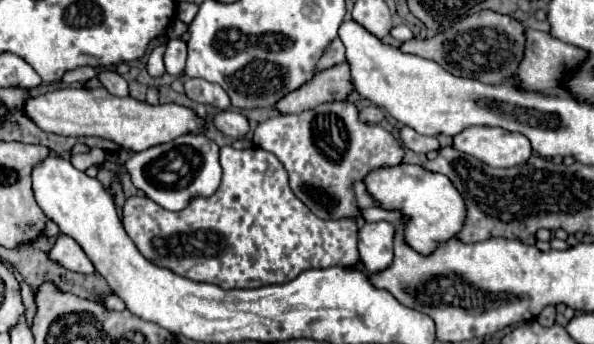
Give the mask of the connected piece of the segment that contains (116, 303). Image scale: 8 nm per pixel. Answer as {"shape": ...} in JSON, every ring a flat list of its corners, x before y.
{"shape":[[110,293,110,295,102,295,102,303,106,309,112,309,112,311,124,311,124,301,116,295,116,293]]}

